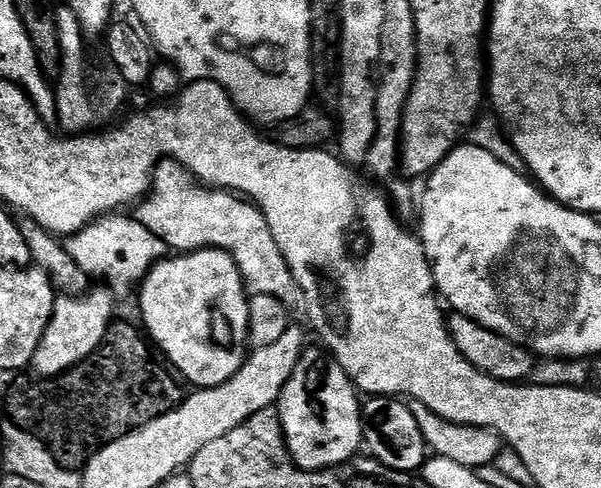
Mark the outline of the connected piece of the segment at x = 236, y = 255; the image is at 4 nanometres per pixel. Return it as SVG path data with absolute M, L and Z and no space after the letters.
M161 157L153 165L149 191L133 207L132 215L148 230L156 232L173 251L224 250L236 262L247 295L268 294L280 299L290 310L303 303L302 291L292 278L292 272L272 238L271 227L257 205L225 189L197 186L193 176L176 158Z

